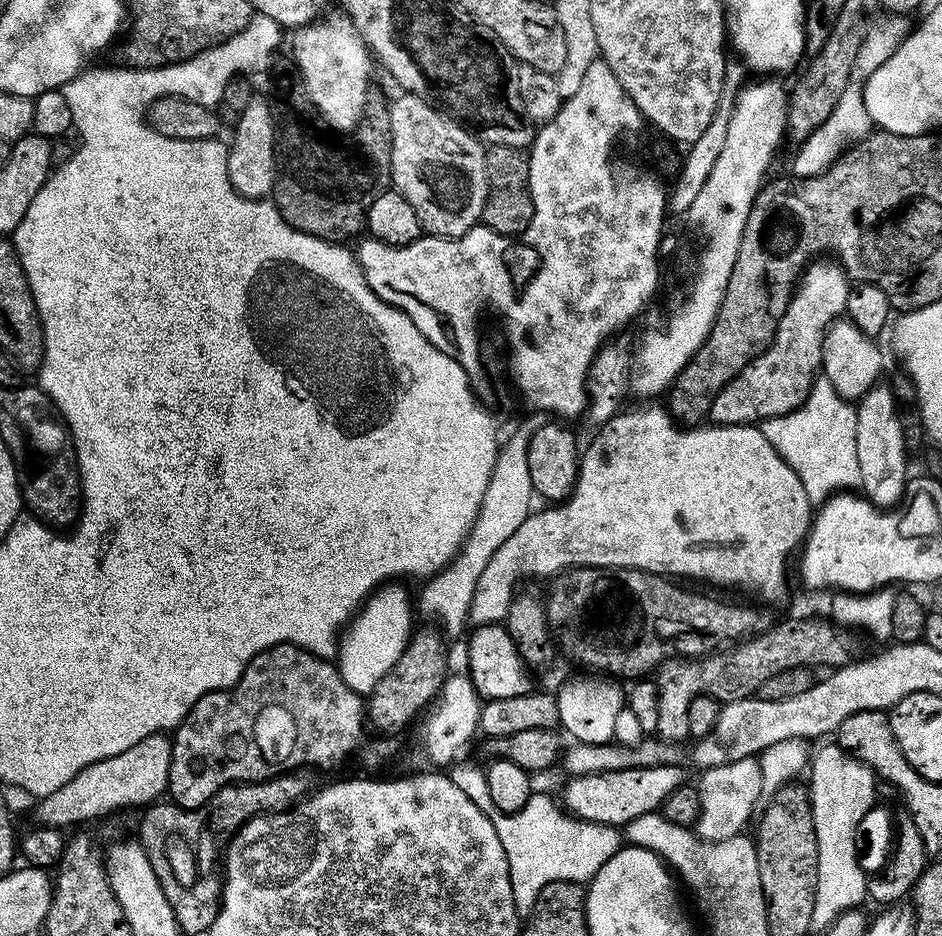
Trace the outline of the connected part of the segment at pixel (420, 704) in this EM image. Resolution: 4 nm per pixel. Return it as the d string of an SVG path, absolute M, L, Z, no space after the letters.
M439 631L419 632L409 639L402 658L394 662L392 669L381 678L378 686L367 697L366 716L371 727L373 724L384 732L390 731L391 728L400 728L412 719L415 721L439 696L440 688L450 672L448 652L443 644L445 641Z

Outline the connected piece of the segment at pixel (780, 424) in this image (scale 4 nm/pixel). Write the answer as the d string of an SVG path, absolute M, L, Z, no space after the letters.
M820 378L808 391L808 397L804 399L800 408L795 408L793 412L785 416L771 416L769 420L759 421L758 427L766 438L766 442L770 442L770 446L774 446L774 450L778 450L780 457L788 463L790 470L798 474L802 487L806 490L808 501L814 506L819 506L831 496L860 488L855 420L855 407L849 401L844 400L838 394L838 390L830 386L828 380Z

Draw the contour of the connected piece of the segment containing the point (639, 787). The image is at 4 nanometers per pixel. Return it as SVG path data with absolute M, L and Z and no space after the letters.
M675 763L656 764L654 767L633 765L618 771L572 776L568 778L561 801L563 807L577 819L626 826L634 818L657 811L665 798L685 781L683 770L677 766Z

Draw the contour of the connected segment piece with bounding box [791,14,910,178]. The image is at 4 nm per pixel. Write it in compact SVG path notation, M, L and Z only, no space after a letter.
M880 14L871 21L853 62L849 84L843 91L842 98L839 98L838 104L834 106L833 113L799 145L800 153L792 160L793 177L819 176L835 161L842 145L851 146L873 131L874 125L864 101L864 84L870 78L870 74L874 74L874 70L878 70L878 66L882 66L882 62L886 62L886 58L890 58L890 54L894 54L894 50L898 50L900 43L906 39L910 31L908 20L909 17L904 14Z

